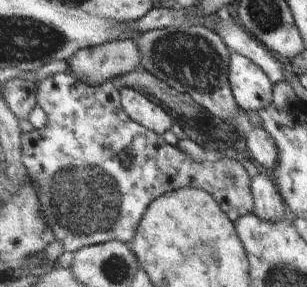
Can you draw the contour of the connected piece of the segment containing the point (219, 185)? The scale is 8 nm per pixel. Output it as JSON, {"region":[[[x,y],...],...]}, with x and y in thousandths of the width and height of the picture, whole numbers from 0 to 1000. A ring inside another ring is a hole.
{"region":[[[221,251],[179,254],[140,279],[130,300],[117,307],[114,345],[124,369],[134,369],[137,383],[150,394],[156,432],[143,446],[111,449],[111,456],[98,463],[68,467],[68,561],[78,568],[94,620],[107,627],[107,645],[121,655],[140,756],[160,780],[160,794],[169,798],[179,836],[202,850],[212,875],[235,875],[244,882],[264,864],[293,854],[322,854],[368,836],[420,850],[440,826],[443,798],[482,714],[505,690],[599,652],[638,652],[687,676],[691,690],[717,714],[720,732],[730,735],[730,746],[756,774],[775,756],[824,739],[824,676],[818,672],[814,648],[818,624],[808,617],[801,589],[772,557],[752,554],[743,544],[726,547],[713,561],[632,564],[619,544],[593,530],[577,509],[541,498],[528,470],[508,467],[469,446],[459,432],[436,425],[397,376],[388,314],[378,310],[365,289],[339,282],[326,289],[322,300],[313,296],[300,303],[274,286],[261,286],[235,261],[225,261]]]}

